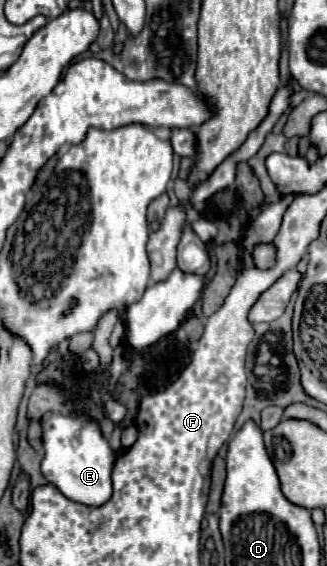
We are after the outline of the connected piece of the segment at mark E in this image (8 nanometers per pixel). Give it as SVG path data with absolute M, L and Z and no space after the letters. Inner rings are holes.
M51 412L41 418L41 426L45 448L41 462L43 476L73 502L81 502L85 506L105 504L111 498L111 468L115 454L103 436L99 422L89 416L63 416L59 412Z

